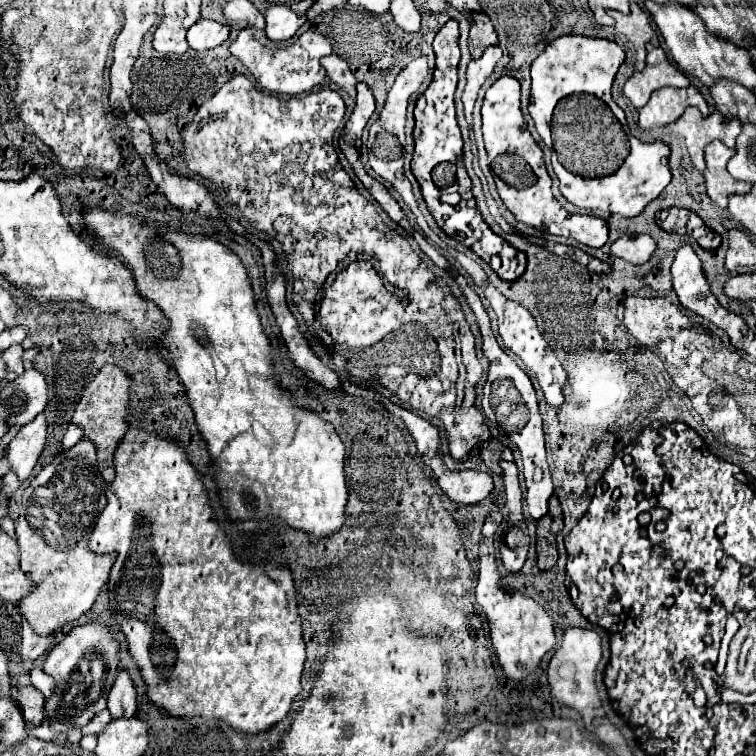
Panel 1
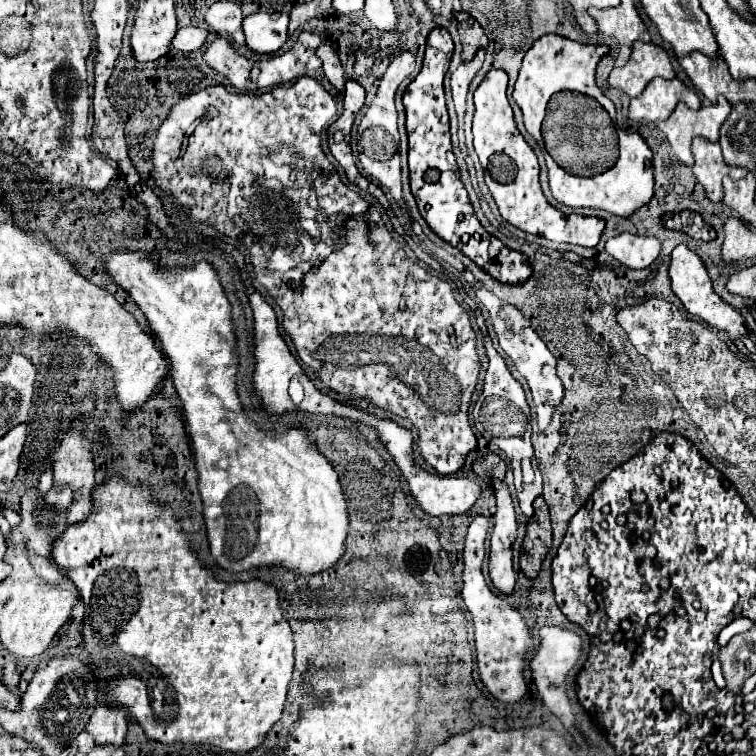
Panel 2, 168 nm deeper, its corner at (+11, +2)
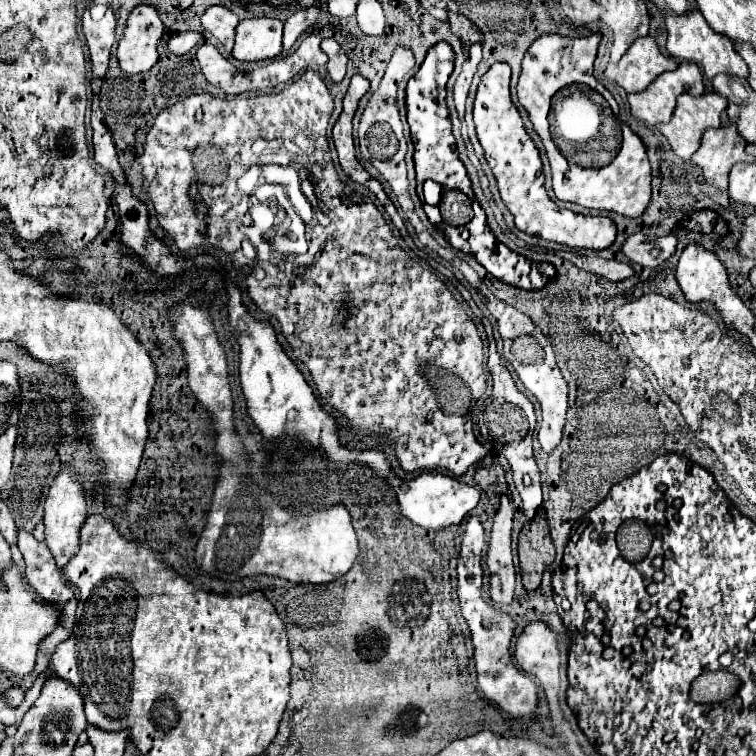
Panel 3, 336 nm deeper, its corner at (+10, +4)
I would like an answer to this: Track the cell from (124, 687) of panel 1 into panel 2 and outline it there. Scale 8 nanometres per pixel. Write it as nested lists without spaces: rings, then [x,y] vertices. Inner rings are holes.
[[[99,704],[89,718],[89,724],[85,728],[93,734],[97,744],[123,744],[125,732],[127,732],[127,716],[123,708],[109,708],[105,704]]]

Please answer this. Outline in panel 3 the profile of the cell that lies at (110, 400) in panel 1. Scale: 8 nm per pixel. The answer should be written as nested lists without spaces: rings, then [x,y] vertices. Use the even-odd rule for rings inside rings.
[[[68,466],[54,478],[46,504],[44,504],[44,542],[50,548],[58,570],[62,570],[68,560],[78,552],[78,534],[86,520],[86,498],[84,490],[78,484],[78,474],[74,474]]]

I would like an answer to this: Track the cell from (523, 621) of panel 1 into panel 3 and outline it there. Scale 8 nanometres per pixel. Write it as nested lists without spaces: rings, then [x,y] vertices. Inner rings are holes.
[[[470,516],[466,520],[466,530],[464,530],[462,546],[460,546],[456,592],[460,598],[462,616],[468,622],[468,628],[472,634],[478,684],[484,696],[492,700],[494,704],[498,704],[504,712],[508,712],[514,718],[524,718],[532,714],[538,706],[538,686],[530,676],[520,672],[510,658],[508,644],[510,644],[510,638],[514,636],[514,620],[508,614],[500,612],[498,608],[492,608],[482,598],[482,568],[480,568],[482,548],[484,548],[484,528],[476,516]]]

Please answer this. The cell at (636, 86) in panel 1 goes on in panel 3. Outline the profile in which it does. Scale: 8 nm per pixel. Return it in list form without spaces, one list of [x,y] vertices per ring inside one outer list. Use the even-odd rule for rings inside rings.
[[[644,36],[628,48],[618,64],[608,64],[604,74],[620,84],[626,92],[642,92],[662,72],[676,68],[678,62],[670,56],[664,56],[654,38]]]

